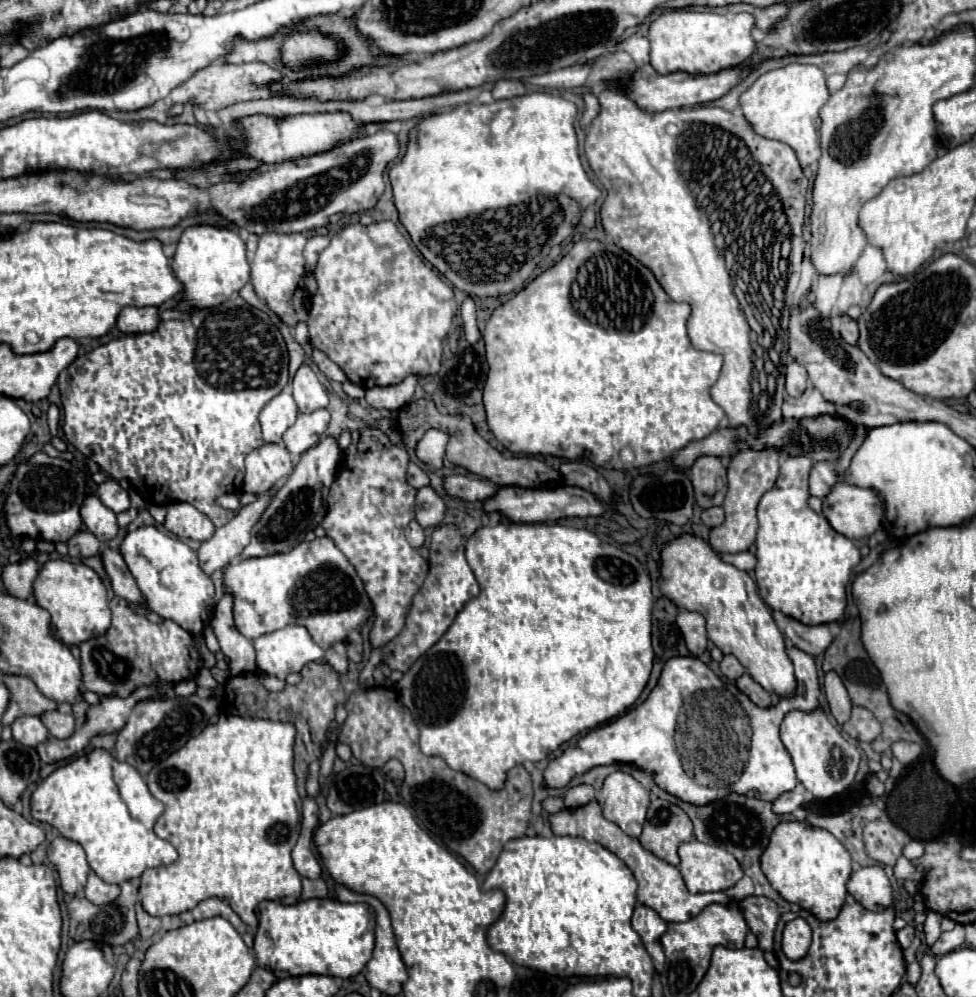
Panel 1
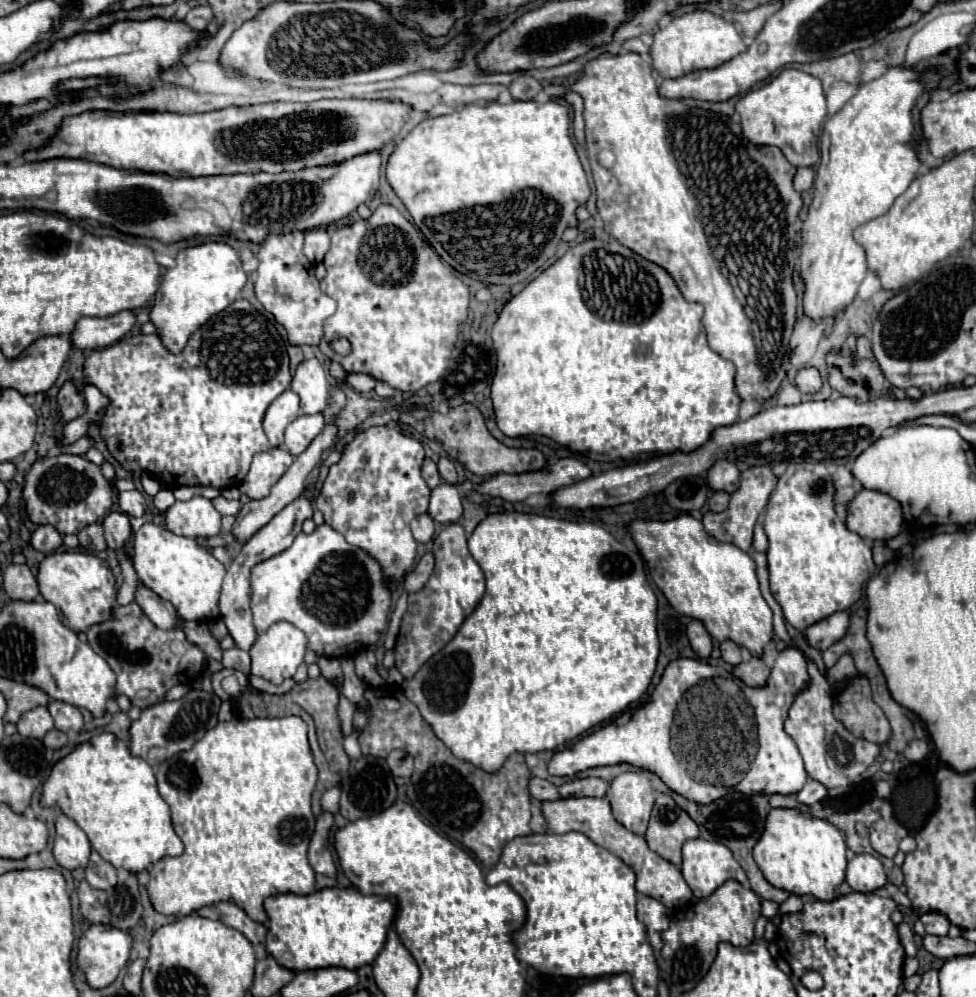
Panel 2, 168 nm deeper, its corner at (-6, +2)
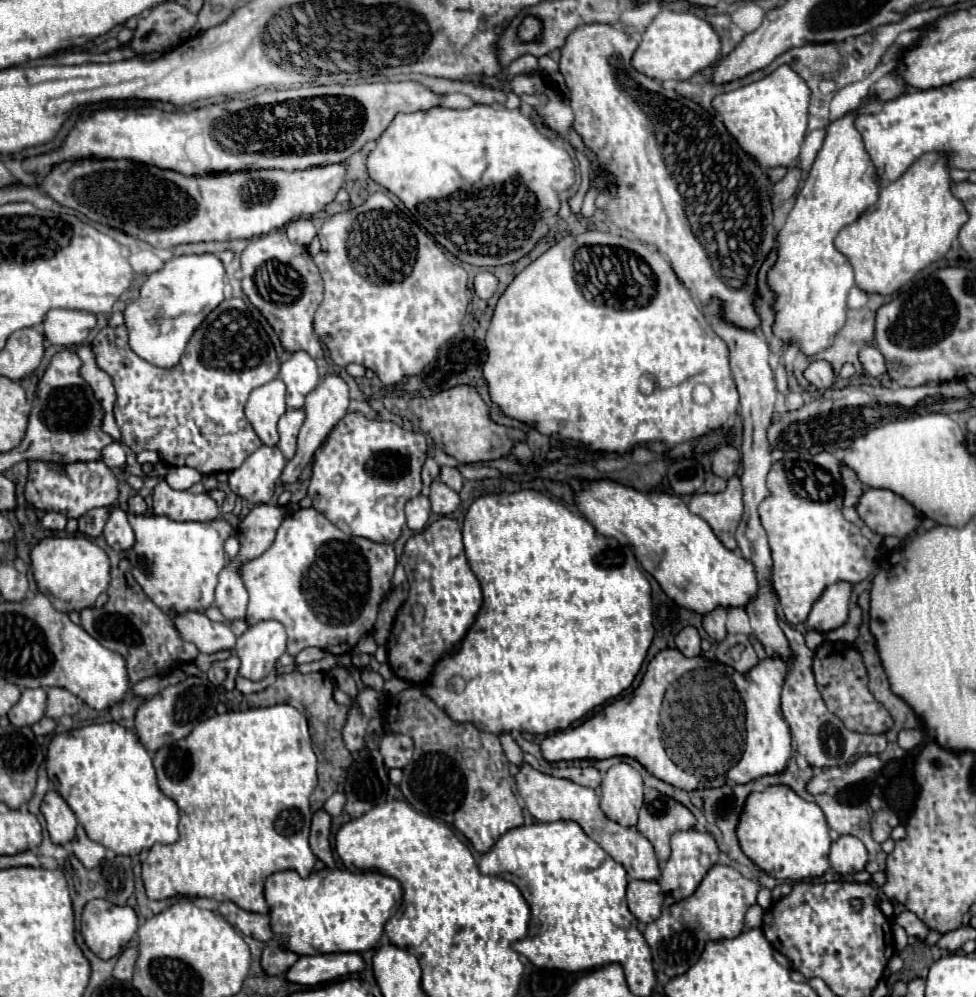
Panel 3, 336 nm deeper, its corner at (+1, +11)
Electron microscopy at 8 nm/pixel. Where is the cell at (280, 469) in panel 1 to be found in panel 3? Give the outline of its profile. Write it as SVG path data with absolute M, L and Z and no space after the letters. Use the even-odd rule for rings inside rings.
M260 445L242 467L228 473L230 489L248 503L268 503L280 481L286 459L278 447Z

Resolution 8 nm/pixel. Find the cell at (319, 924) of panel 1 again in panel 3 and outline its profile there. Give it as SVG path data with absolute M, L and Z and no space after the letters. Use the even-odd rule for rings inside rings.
M322 869L322 871L314 871L310 873L306 879L302 879L296 871L278 871L274 875L270 875L266 879L266 901L270 905L270 923L272 923L272 931L276 935L276 939L282 941L282 947L288 949L288 951L294 951L298 955L318 955L318 953L362 953L366 949L374 949L384 933L384 923L398 911L398 905L402 903L402 889L400 889L400 883L394 879L394 877L388 877L388 875L382 875L382 873L376 873L376 871L366 871L366 873L350 873L346 869Z

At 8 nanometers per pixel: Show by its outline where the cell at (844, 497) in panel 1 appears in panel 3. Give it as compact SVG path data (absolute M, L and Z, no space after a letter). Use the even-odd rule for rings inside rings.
M866 489L858 503L860 519L878 535L906 539L922 525L920 513L904 497L888 489Z

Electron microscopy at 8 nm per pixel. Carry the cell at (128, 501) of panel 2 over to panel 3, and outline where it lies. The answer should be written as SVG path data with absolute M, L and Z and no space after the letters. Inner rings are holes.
M134 495L134 497L128 501L128 511L134 513L134 515L144 515L144 513L148 511L146 501L144 501L140 495Z

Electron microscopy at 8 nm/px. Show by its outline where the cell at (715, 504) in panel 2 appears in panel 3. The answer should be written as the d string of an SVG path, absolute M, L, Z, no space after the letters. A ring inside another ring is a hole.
M710 473L706 477L706 485L704 485L704 491L708 493L718 493L718 491L724 491L726 489L726 481L722 477L716 477L714 473Z

